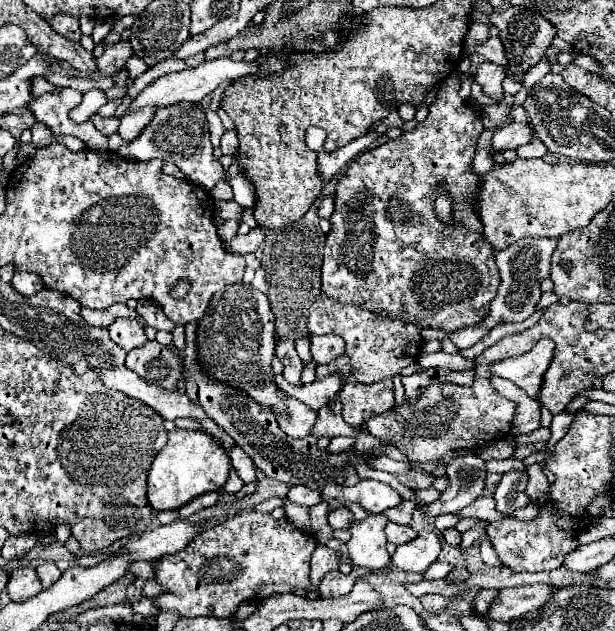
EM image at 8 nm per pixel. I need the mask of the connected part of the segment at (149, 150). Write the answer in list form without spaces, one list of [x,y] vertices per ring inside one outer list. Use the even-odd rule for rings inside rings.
[[[183,101],[183,105],[167,105],[159,107],[153,115],[153,119],[145,125],[141,135],[133,139],[131,143],[123,143],[117,153],[131,161],[151,161],[151,159],[163,159],[175,163],[181,173],[195,185],[203,189],[213,189],[213,185],[223,179],[233,187],[233,199],[243,207],[255,205],[255,187],[249,179],[245,179],[241,173],[233,177],[231,181],[225,179],[225,171],[219,161],[213,157],[213,145],[209,141],[209,123],[203,113],[201,105],[191,105],[191,101]]]

